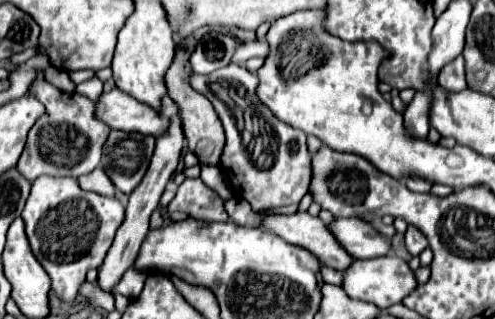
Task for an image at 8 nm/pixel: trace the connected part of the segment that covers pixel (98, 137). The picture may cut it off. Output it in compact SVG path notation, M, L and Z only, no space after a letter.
M41 78L33 82L33 94L43 102L45 114L31 128L25 152L17 162L21 174L25 174L25 178L33 182L43 174L79 178L95 170L101 162L101 150L103 142L109 136L109 126L105 126L105 122L95 118L93 102L75 92L73 94L61 92L59 88Z

